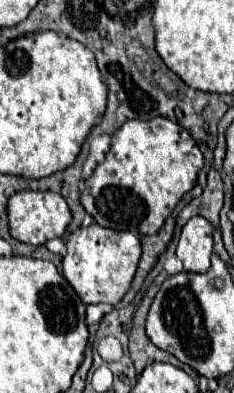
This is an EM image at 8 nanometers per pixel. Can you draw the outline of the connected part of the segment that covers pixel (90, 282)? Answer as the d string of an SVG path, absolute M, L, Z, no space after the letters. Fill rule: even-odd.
M99 224L77 228L67 238L67 254L63 258L63 276L79 294L83 304L117 304L129 290L141 258L139 236L129 230L111 230Z

